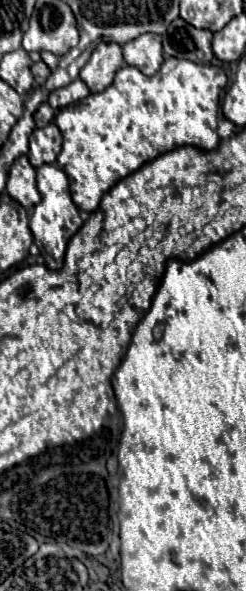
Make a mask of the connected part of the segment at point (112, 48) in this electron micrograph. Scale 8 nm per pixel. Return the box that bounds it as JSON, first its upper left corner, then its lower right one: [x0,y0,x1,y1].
[80,42,124,92]

